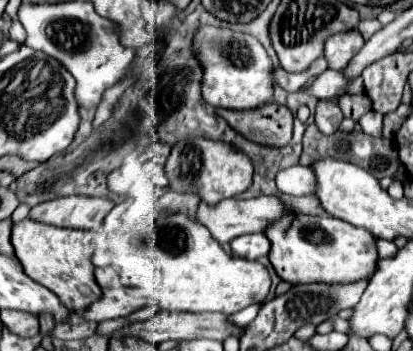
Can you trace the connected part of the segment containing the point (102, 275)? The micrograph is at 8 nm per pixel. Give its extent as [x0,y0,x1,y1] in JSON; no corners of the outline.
[95,267,117,287]

